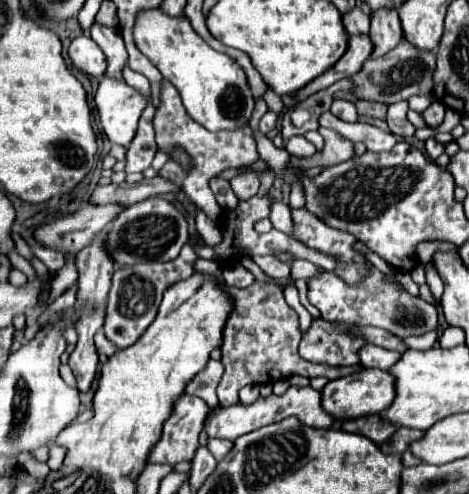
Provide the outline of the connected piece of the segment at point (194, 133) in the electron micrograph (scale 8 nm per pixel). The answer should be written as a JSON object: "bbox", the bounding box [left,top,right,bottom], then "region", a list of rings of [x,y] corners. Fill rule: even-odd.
{"bbox":[153,81,259,221],"region":[[[165,81],[163,89],[161,89],[161,107],[157,109],[155,113],[155,119],[153,119],[153,125],[155,125],[155,139],[157,139],[157,145],[159,149],[163,149],[165,153],[171,151],[173,145],[179,145],[183,147],[193,163],[195,163],[195,169],[193,171],[185,171],[181,167],[177,167],[171,159],[160,170],[160,175],[171,181],[177,181],[181,185],[181,190],[189,197],[189,199],[198,208],[203,210],[209,218],[213,221],[217,221],[222,215],[222,209],[219,206],[214,193],[208,186],[208,182],[215,175],[219,175],[221,171],[225,169],[237,169],[237,167],[245,167],[245,165],[253,165],[255,161],[259,161],[259,153],[257,153],[257,147],[255,147],[255,139],[253,139],[253,133],[249,127],[245,129],[239,129],[239,131],[219,131],[219,133],[211,133],[207,131],[205,127],[201,127],[199,123],[195,123],[183,103],[181,103],[181,97],[177,95],[175,87]]]}

